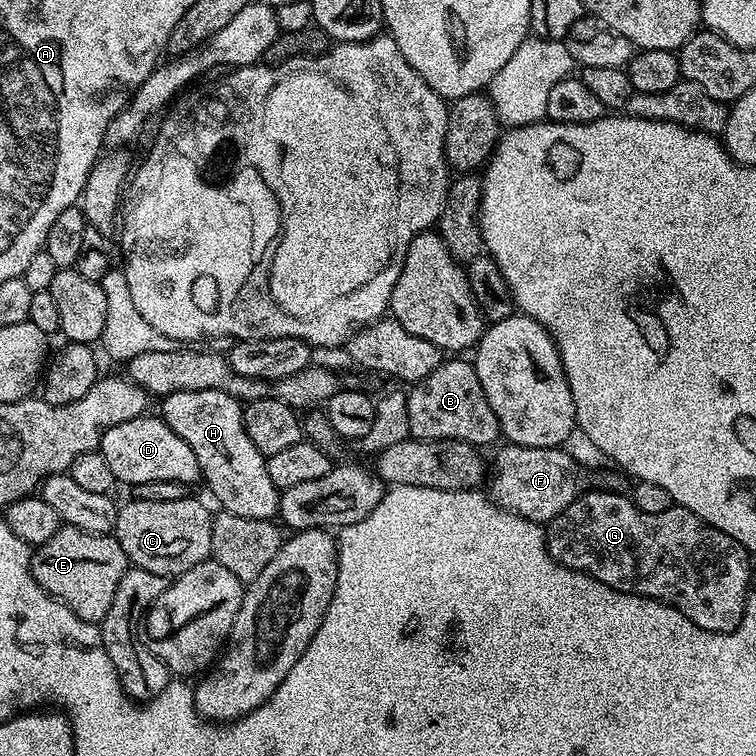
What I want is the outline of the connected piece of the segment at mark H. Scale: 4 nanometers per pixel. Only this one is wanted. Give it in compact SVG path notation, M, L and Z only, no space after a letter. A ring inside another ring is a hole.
M182 390L159 401L159 415L194 450L194 458L198 458L200 475L203 483L208 483L214 499L220 503L219 507L226 512L233 512L242 518L258 518L259 520L272 520L280 510L280 492L270 482L268 461L265 456L250 442L250 434L246 434L244 425L244 409L241 401L236 397L219 392L218 390Z

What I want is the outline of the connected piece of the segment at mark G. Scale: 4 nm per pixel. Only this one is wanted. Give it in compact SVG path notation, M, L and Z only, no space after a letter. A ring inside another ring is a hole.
M599 490L600 492L585 491L574 502L570 502L570 506L566 506L566 510L562 510L562 514L558 514L554 519L548 521L546 525L546 539L548 542L548 553L558 561L562 566L573 568L575 572L585 572L586 575L594 577L598 582L602 582L606 586L610 586L619 592L633 592L635 596L645 596L651 600L661 600L663 604L667 604L669 608L678 610L682 614L686 614L686 618L690 618L690 622L694 622L698 626L702 626L702 630L710 630L711 632L732 632L742 621L748 600L748 583L752 580L752 564L750 554L741 544L734 542L734 538L730 538L730 534L722 534L722 530L718 530L714 526L710 526L702 518L698 518L689 508L681 508L673 506L662 510L662 514L646 514L642 510L638 510L638 506L632 503L627 495L619 492L609 492L607 490Z

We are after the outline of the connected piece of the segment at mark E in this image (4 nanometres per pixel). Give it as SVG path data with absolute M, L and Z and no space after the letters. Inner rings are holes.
M61 526L54 534L54 538L50 538L45 544L39 545L32 553L32 577L35 578L42 586L42 590L46 590L52 595L53 600L60 600L70 610L74 610L74 614L78 614L78 618L82 618L85 624L99 625L100 621L106 618L106 610L110 610L110 602L114 602L114 594L118 591L118 582L122 582L122 578L129 570L128 556L122 550L122 546L116 541L115 535L105 534L99 536L93 532L83 532L81 528L74 528L71 526Z

